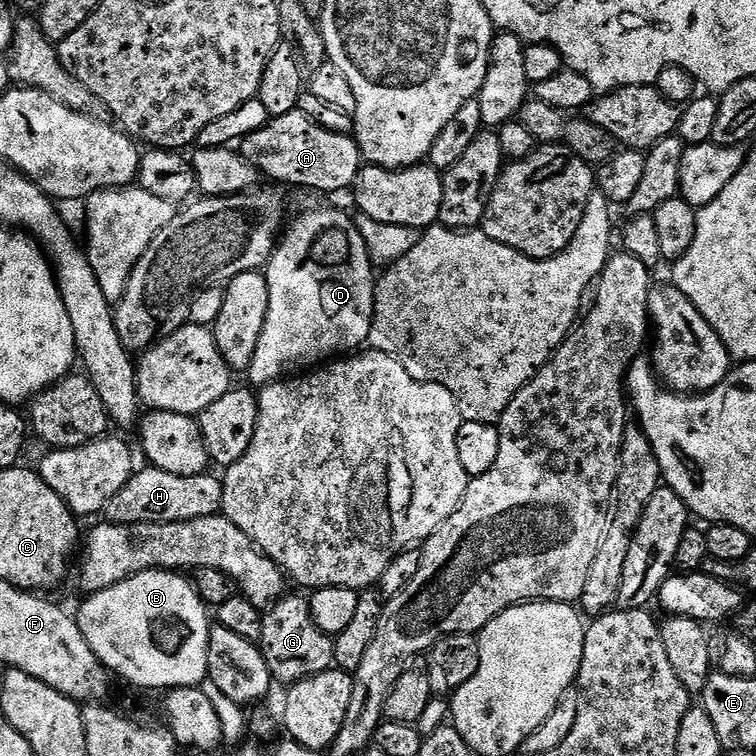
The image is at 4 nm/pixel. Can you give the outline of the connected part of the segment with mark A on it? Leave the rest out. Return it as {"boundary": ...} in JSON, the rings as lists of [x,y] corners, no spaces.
{"boundary":[[[294,111],[273,116],[262,130],[254,130],[239,141],[240,155],[269,176],[277,185],[293,184],[296,188],[313,188],[316,192],[340,192],[351,189],[362,167],[360,147],[352,136],[343,136],[315,124],[306,114]]]}

